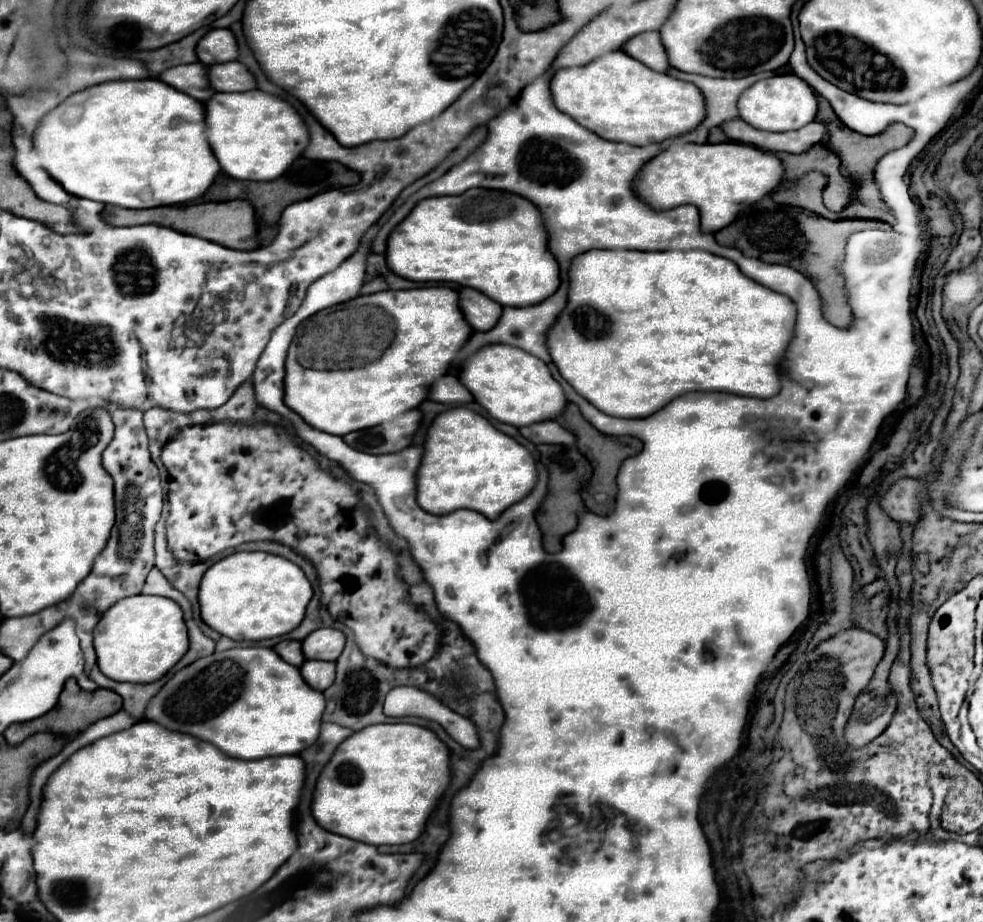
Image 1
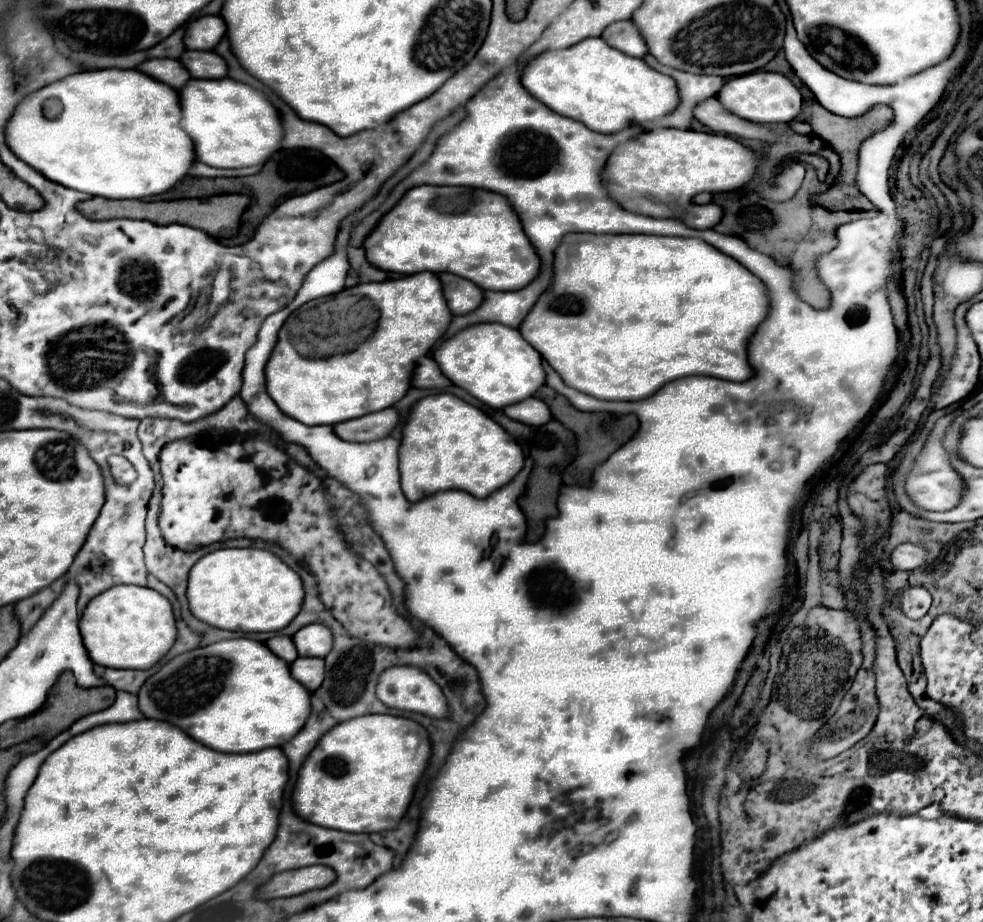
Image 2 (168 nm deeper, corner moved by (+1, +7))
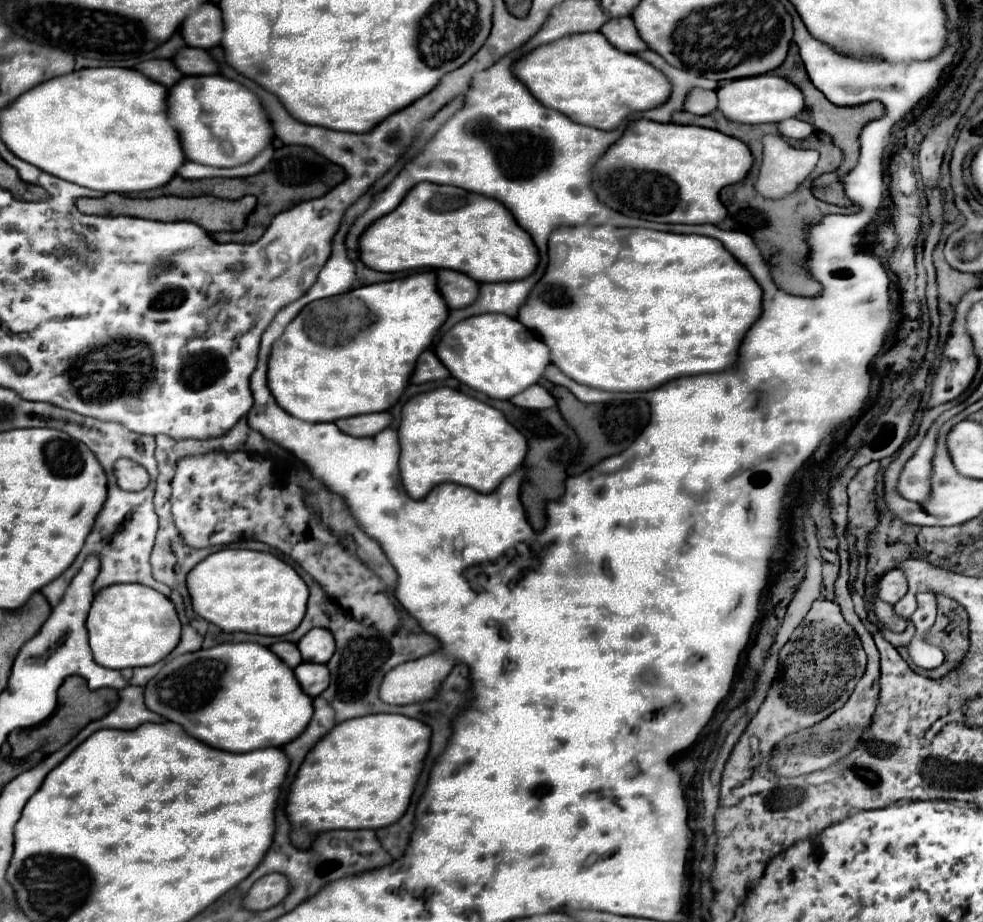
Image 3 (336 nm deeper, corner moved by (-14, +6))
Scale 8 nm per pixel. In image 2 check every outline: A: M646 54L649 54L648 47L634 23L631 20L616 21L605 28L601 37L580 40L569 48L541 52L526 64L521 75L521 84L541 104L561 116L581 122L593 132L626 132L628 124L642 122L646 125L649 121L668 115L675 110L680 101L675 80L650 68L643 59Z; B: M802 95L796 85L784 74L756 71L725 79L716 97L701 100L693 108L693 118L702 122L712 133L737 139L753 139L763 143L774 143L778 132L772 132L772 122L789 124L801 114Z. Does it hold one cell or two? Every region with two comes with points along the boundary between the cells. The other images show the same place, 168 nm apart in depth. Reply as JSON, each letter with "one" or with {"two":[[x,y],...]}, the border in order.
{"A":{"two":[[600,37],[617,49],[629,55],[642,58]]},"B":{"two":[[716,97],[732,113],[755,123],[771,126]]}}

